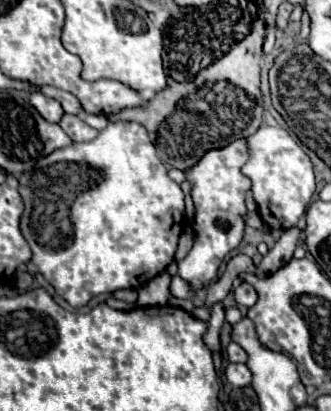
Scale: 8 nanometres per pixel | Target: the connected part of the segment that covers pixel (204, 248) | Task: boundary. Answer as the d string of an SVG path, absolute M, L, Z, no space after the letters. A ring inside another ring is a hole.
M234 141L224 149L208 151L194 169L186 173L188 181L194 183L192 199L196 205L196 223L194 223L194 247L190 253L178 261L178 275L194 289L200 291L208 285L222 263L222 257L238 247L244 233L244 193L250 189L250 181L240 173L240 167L248 159L246 141Z

